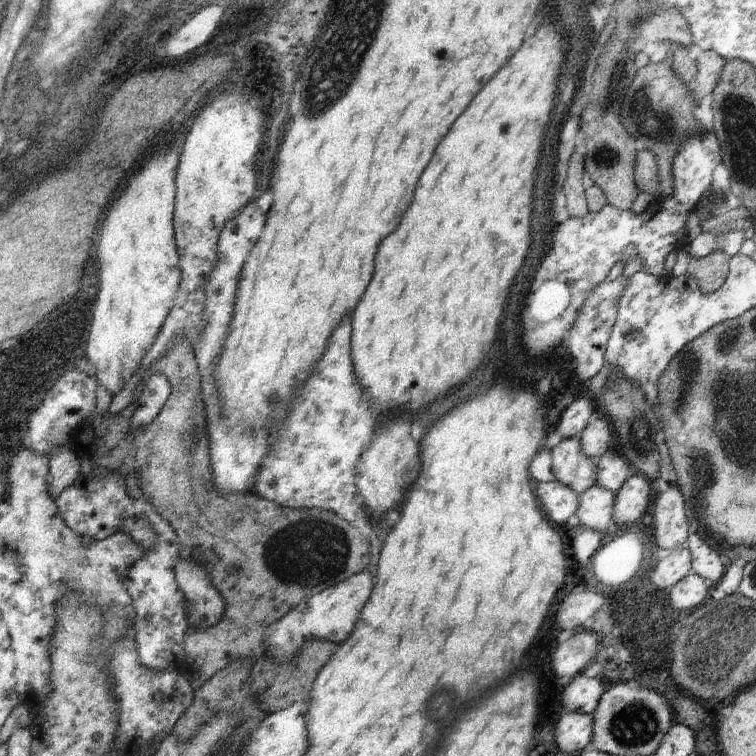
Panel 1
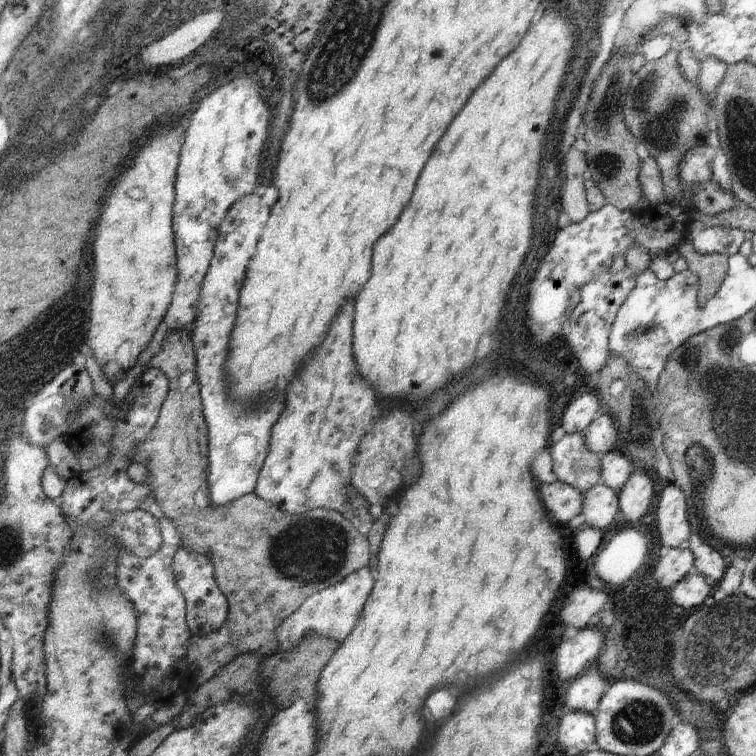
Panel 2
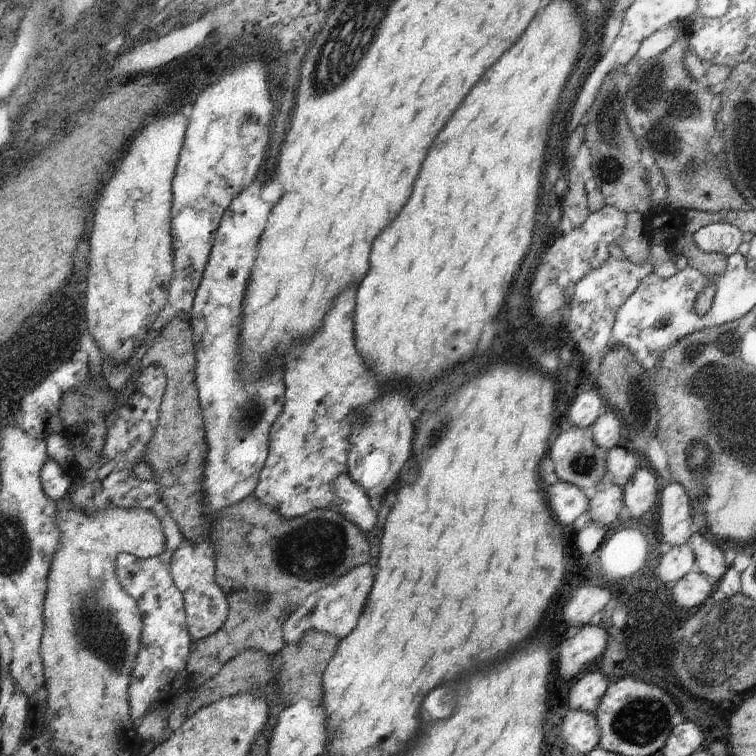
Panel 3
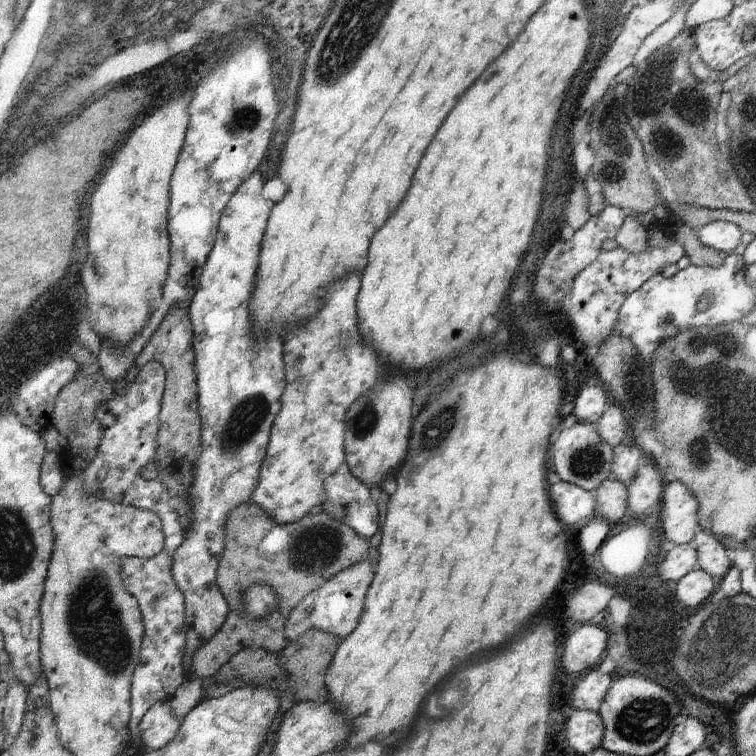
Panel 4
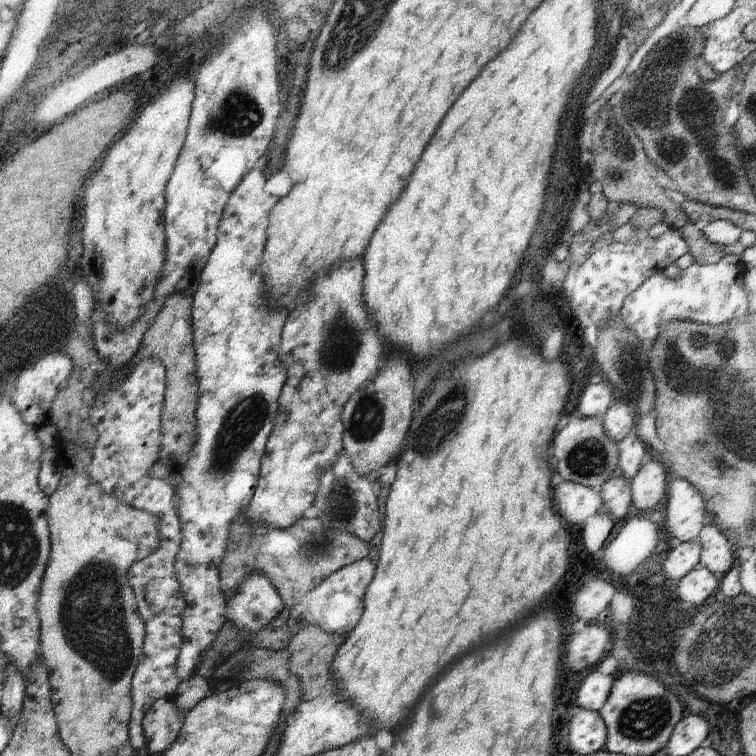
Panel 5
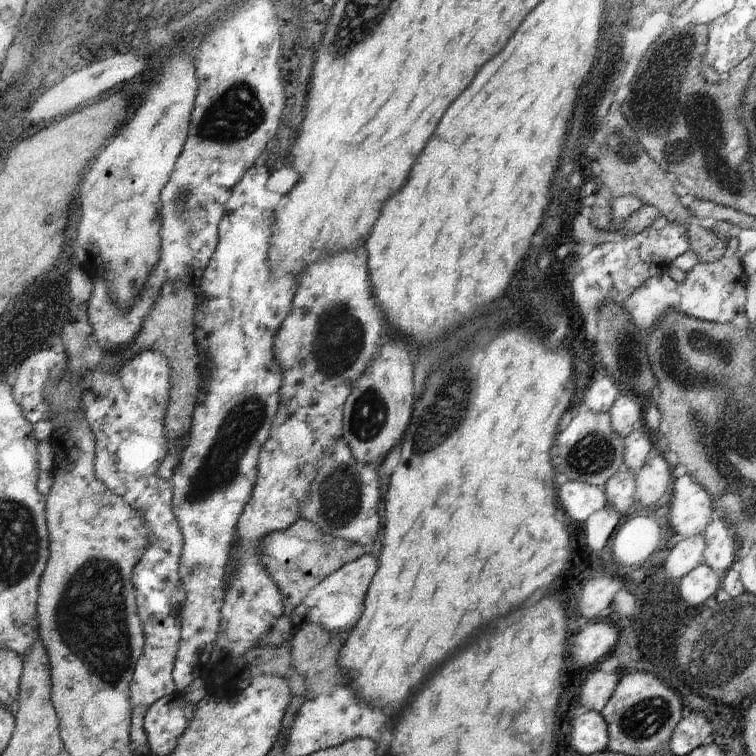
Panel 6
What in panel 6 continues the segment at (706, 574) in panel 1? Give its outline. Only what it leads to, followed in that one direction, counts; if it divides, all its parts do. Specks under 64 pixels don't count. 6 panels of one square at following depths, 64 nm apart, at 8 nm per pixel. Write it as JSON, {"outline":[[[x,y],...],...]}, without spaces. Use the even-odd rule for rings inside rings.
{"outline":[[[724,518],[712,520],[702,534],[705,540],[703,563],[712,570],[728,570],[737,566],[736,551],[740,547],[731,535]]]}

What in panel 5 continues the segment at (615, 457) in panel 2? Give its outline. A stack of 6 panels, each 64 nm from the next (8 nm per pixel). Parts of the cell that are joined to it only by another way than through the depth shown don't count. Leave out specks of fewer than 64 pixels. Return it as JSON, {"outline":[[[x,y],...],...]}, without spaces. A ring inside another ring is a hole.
{"outline":[[[637,432],[630,433],[617,445],[619,451],[617,473],[622,477],[631,479],[636,476],[638,469],[648,459],[650,448],[640,441]]]}

